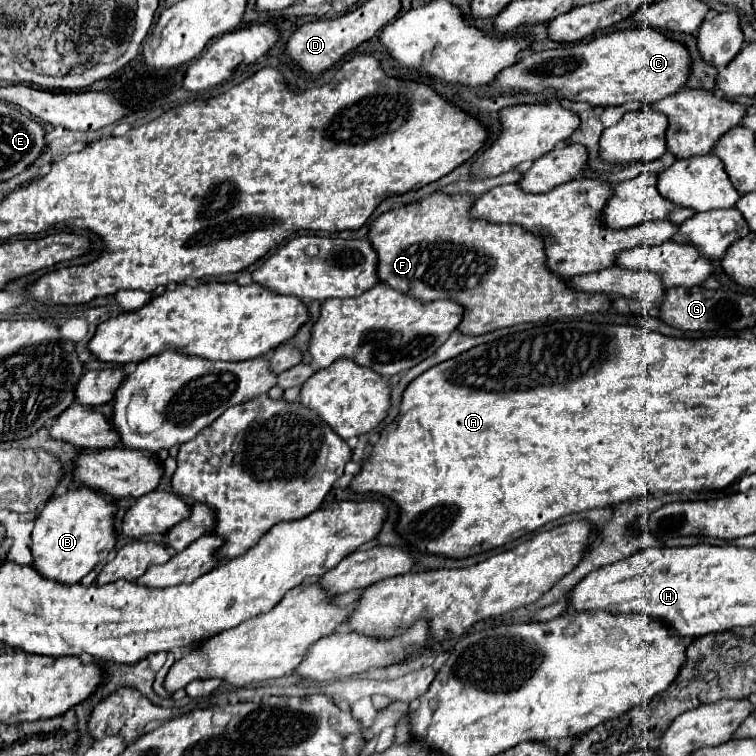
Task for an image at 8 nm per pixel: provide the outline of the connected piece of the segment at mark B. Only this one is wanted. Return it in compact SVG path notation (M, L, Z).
M71 489L63 495L55 495L35 521L31 533L33 567L47 579L59 583L79 583L99 561L115 549L117 505L95 489Z

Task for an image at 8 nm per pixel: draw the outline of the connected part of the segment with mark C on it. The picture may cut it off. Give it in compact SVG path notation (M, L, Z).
M631 27L631 29L617 29L613 33L605 33L591 41L581 41L549 51L539 51L539 53L527 53L515 65L503 69L493 81L493 87L499 93L507 93L509 89L517 89L517 91L527 89L531 93L537 93L547 87L553 87L553 91L557 91L559 97L569 95L569 101L585 101L593 107L625 105L629 101L651 105L661 97L669 97L681 91L689 75L691 75L691 55L683 43L669 39L665 33L659 33L653 27Z

